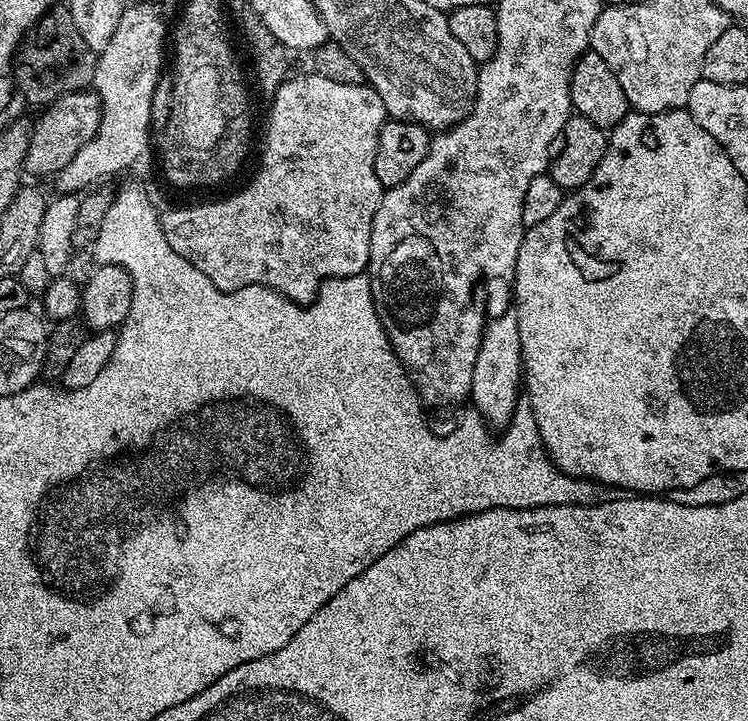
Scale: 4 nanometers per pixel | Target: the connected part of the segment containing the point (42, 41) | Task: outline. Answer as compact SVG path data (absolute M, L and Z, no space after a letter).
M57 6L38 21L24 37L14 61L14 84L28 104L47 106L71 92L83 92L92 84L96 73L97 53L78 34L69 9Z

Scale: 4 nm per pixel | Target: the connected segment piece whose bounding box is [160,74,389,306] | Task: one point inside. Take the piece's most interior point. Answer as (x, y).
(306, 219)

